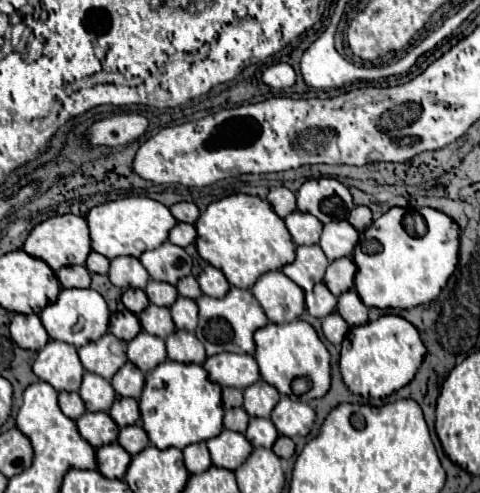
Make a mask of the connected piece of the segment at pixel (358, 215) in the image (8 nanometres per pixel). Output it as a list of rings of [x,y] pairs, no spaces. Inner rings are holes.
[[[357,206],[349,212],[347,220],[353,224],[357,232],[363,232],[367,226],[371,226],[371,210],[367,206]]]

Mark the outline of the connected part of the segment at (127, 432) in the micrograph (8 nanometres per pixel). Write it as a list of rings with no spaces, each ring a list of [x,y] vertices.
[[[133,424],[133,426],[125,426],[119,430],[119,438],[117,442],[131,454],[139,454],[139,450],[147,448],[149,446],[149,438],[147,438],[147,432],[139,426],[139,424]]]

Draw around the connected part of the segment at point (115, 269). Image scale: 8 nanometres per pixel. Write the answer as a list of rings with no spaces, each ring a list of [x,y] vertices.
[[[119,256],[111,260],[109,272],[107,272],[109,280],[113,286],[127,290],[127,288],[145,288],[149,274],[147,270],[143,270],[141,262],[133,256]]]

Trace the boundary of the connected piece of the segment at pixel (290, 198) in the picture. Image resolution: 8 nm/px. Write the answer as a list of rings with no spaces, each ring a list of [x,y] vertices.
[[[285,186],[271,188],[267,200],[269,200],[269,204],[273,206],[273,210],[277,212],[277,216],[281,216],[281,218],[285,218],[287,214],[291,214],[291,212],[297,210],[295,194],[293,194],[289,188],[285,188]]]

